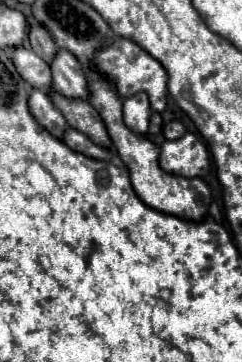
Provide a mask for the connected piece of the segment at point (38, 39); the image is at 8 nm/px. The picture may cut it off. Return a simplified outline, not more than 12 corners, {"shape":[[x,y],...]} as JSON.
{"shape":[[32,25],[30,45],[48,65],[56,43],[42,25]]}

